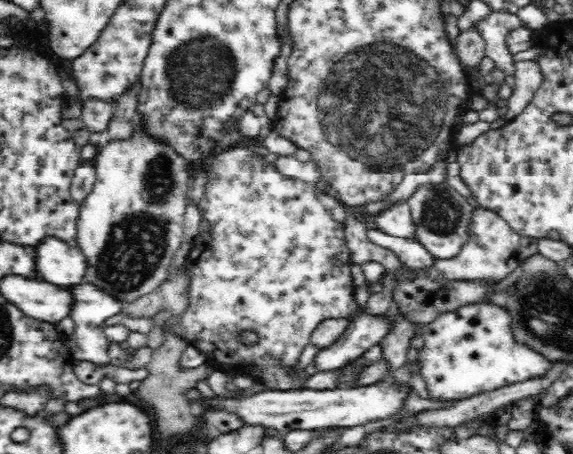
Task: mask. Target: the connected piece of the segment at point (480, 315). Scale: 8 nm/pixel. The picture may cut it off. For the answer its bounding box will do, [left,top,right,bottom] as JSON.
[420,302,552,401]

